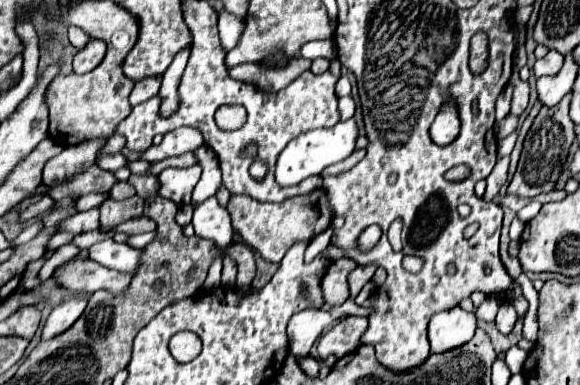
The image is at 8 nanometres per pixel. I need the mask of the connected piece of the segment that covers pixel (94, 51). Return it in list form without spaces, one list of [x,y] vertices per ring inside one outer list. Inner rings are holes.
[[[90,40],[78,54],[74,56],[74,72],[76,74],[86,74],[94,70],[106,54],[106,44],[102,40]]]

